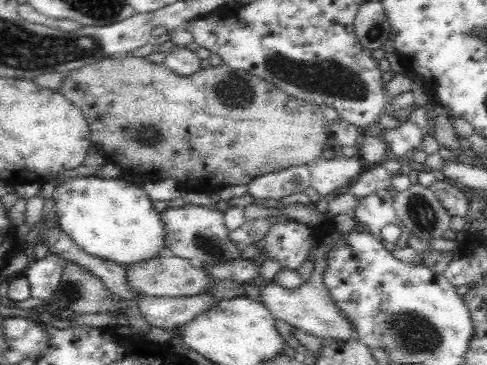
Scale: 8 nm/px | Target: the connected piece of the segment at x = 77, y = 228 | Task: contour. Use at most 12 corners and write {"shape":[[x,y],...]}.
{"shape":[[124,177],[55,185],[52,213],[85,252],[161,256],[165,226]]}

